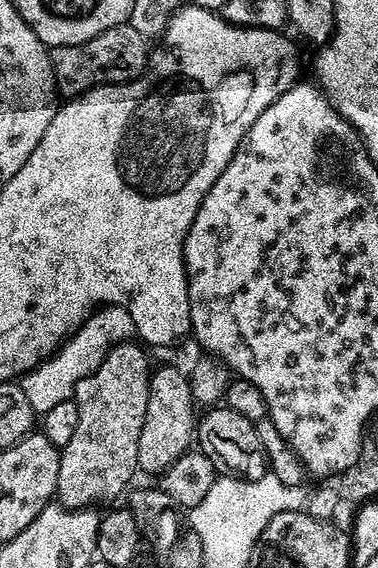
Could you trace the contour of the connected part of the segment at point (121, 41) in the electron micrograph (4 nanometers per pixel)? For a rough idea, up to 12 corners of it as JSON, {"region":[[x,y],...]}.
{"region":[[108,27],[49,50],[62,99],[134,80],[148,39]]}

